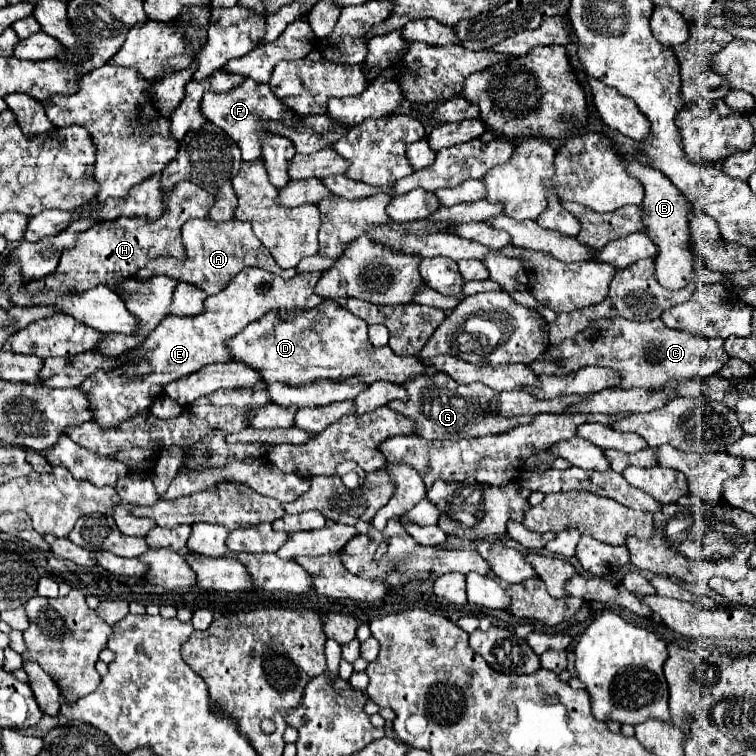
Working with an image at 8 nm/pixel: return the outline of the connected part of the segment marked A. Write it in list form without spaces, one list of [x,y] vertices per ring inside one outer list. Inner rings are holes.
[[[190,219],[182,227],[182,239],[186,257],[184,259],[172,259],[172,257],[160,257],[156,259],[156,267],[144,267],[138,269],[134,275],[138,281],[146,281],[156,275],[166,275],[176,281],[186,281],[202,289],[206,295],[220,293],[232,277],[236,277],[244,267],[260,267],[268,269],[280,277],[292,277],[296,275],[296,269],[282,269],[274,263],[272,255],[266,251],[266,247],[256,239],[252,225],[246,221],[230,219],[230,221],[214,221],[214,219]]]

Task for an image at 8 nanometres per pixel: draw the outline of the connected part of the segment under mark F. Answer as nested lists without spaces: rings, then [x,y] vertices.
[[[244,79],[240,85],[236,85],[228,93],[210,93],[210,91],[204,93],[202,115],[206,121],[224,129],[234,139],[234,143],[242,151],[244,161],[260,159],[262,155],[260,135],[264,135],[266,131],[264,127],[260,127],[260,119],[280,119],[284,123],[292,123],[292,119],[296,119],[296,113],[288,111],[288,107],[282,107],[282,103],[276,99],[276,95],[272,95],[268,85],[260,85],[252,79]]]

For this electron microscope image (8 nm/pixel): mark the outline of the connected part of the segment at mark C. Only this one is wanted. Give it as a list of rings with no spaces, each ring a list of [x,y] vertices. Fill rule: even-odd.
[[[622,317],[598,319],[592,321],[586,329],[582,329],[572,339],[564,339],[558,345],[550,345],[540,357],[528,367],[536,375],[572,375],[588,365],[608,367],[618,373],[620,381],[612,389],[632,389],[642,387],[648,391],[660,391],[672,381],[692,379],[692,377],[708,377],[722,369],[722,365],[730,359],[724,351],[724,341],[720,337],[700,337],[688,331],[678,331],[666,327],[660,319],[652,321],[630,321]]]

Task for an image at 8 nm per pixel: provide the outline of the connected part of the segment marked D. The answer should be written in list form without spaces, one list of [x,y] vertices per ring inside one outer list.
[[[326,299],[320,307],[294,315],[286,321],[276,319],[276,315],[266,315],[264,319],[250,323],[240,335],[232,337],[228,345],[234,361],[242,361],[260,371],[268,385],[304,385],[314,381],[346,381],[354,377],[364,383],[402,383],[412,375],[436,373],[434,367],[424,367],[418,357],[396,355],[388,345],[374,347],[366,329],[368,325],[360,317],[352,315],[344,307],[338,307],[332,299]]]

